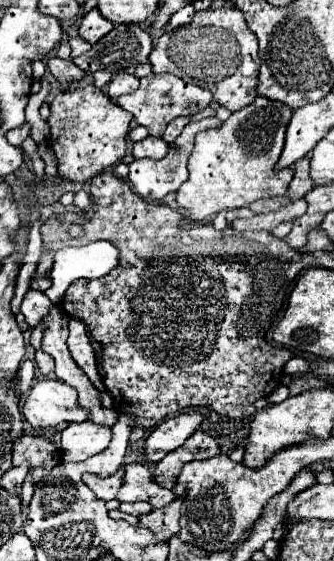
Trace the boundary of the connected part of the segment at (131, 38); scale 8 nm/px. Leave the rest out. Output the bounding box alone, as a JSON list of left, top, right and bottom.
[73,25,153,73]

